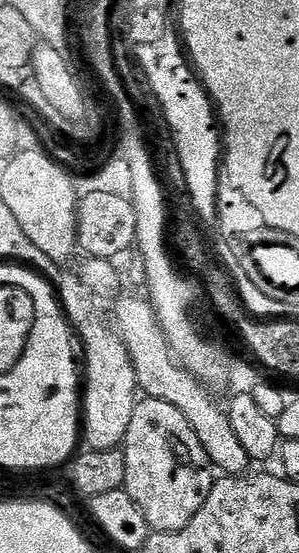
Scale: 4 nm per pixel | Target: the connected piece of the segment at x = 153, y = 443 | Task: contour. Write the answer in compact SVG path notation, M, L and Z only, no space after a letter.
M155 397L139 400L132 411L132 423L128 423L128 435L124 442L126 455L126 494L144 511L151 530L155 534L169 535L172 531L184 531L188 523L204 507L204 499L212 491L216 470L211 465L192 423L172 403L164 403Z

